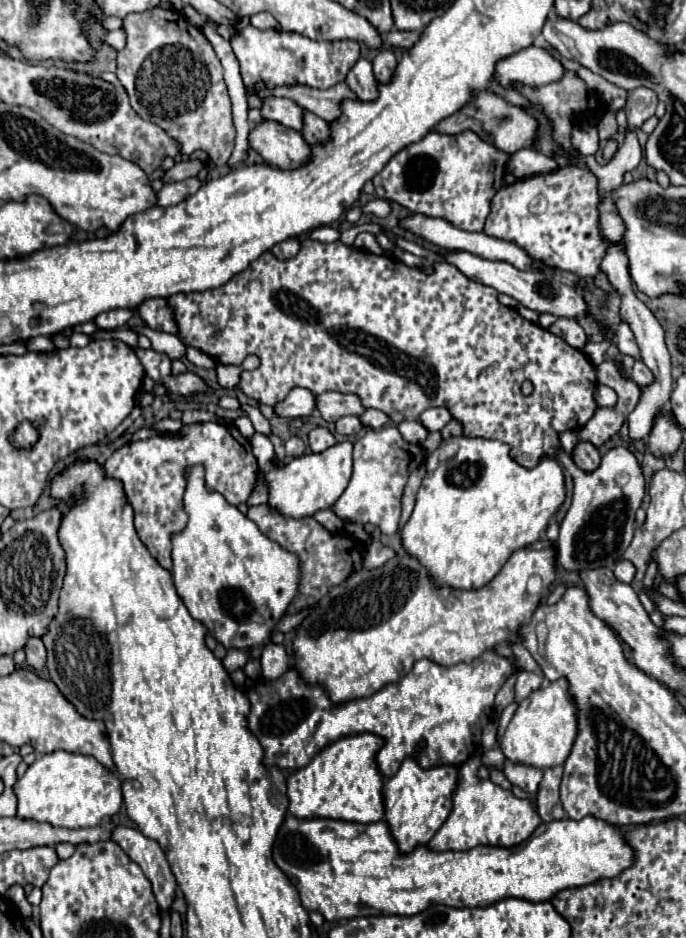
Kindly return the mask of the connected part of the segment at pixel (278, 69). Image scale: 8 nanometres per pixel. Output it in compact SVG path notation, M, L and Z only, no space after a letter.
M247 26L231 40L233 52L241 64L241 76L245 86L251 84L305 84L311 88L329 88L339 80L345 80L347 72L359 58L359 44L355 40L337 42L313 42L305 36L291 36L291 32L257 30Z

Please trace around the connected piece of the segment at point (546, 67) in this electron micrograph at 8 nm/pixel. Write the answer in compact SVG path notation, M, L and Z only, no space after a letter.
M529 46L509 58L503 58L497 64L495 78L505 88L511 88L513 82L521 82L527 86L545 86L559 80L563 74L565 68L553 56L549 56L545 48Z

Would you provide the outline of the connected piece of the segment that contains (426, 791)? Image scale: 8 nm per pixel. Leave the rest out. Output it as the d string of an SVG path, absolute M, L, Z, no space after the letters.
M407 756L399 772L385 782L385 820L391 826L391 834L401 852L411 852L419 844L427 844L431 836L441 828L453 808L453 794L457 790L459 768L451 764L439 764L433 768L421 768L417 758Z

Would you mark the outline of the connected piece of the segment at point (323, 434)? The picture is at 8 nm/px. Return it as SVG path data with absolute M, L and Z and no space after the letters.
M315 426L311 432L309 432L309 446L313 452L323 452L325 448L329 448L331 444L335 444L335 436L323 428L323 426Z

